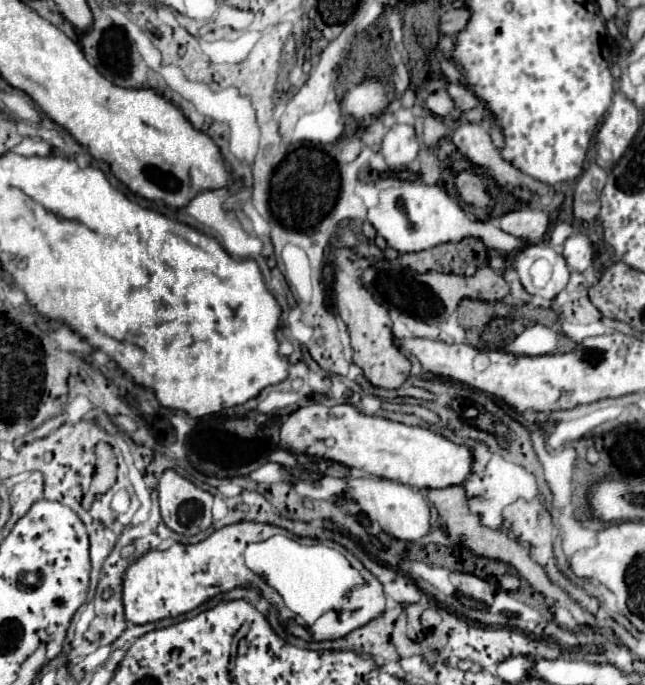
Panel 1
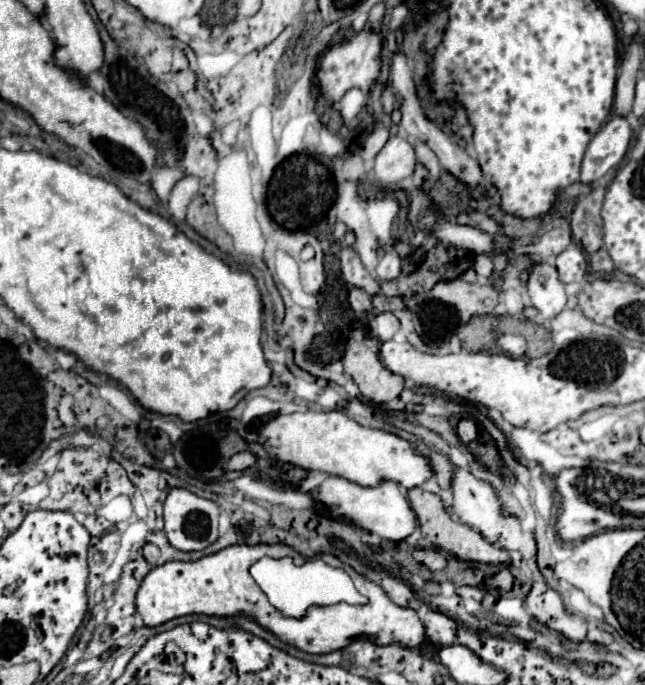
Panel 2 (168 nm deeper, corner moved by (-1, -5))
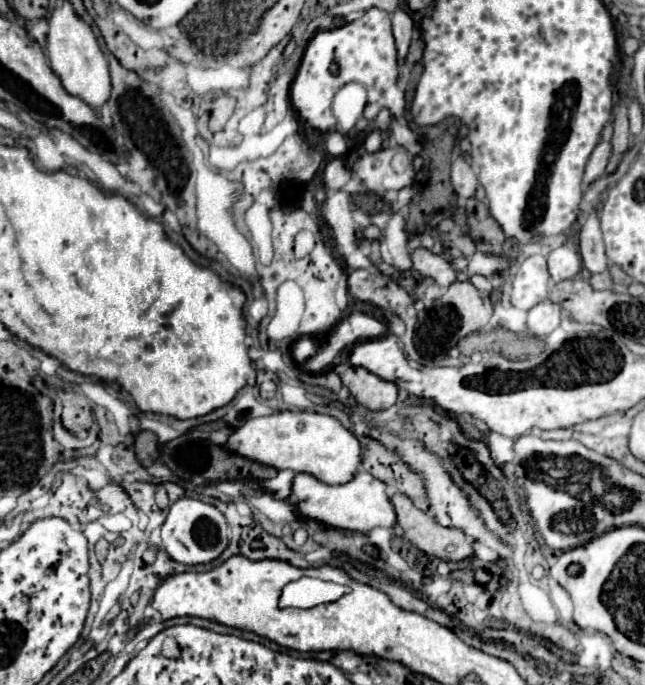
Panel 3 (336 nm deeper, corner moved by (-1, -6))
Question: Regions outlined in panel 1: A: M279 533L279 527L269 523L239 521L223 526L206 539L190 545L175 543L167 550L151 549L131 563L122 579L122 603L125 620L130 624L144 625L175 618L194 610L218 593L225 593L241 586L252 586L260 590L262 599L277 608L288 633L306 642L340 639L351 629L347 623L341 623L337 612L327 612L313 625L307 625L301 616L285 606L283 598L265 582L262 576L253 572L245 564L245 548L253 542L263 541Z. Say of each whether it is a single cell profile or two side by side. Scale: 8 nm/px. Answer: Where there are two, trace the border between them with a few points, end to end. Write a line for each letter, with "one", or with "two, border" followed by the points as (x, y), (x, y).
A: one

